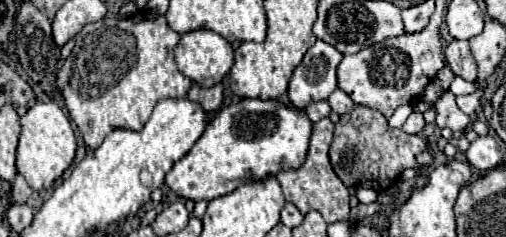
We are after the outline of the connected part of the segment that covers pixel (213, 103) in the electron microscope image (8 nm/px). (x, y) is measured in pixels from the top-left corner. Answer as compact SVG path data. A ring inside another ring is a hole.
M222 83L214 85L210 89L202 89L198 85L192 85L192 89L188 91L188 99L194 101L194 103L198 103L204 109L206 115L212 115L222 105L222 89L224 89Z

